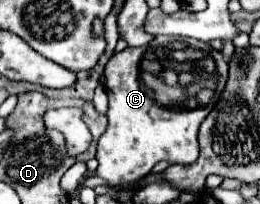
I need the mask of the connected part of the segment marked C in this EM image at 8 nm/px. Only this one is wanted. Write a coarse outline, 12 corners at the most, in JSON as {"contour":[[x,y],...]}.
{"contour":[[155,36],[105,64],[97,176],[191,164],[221,52]]}

